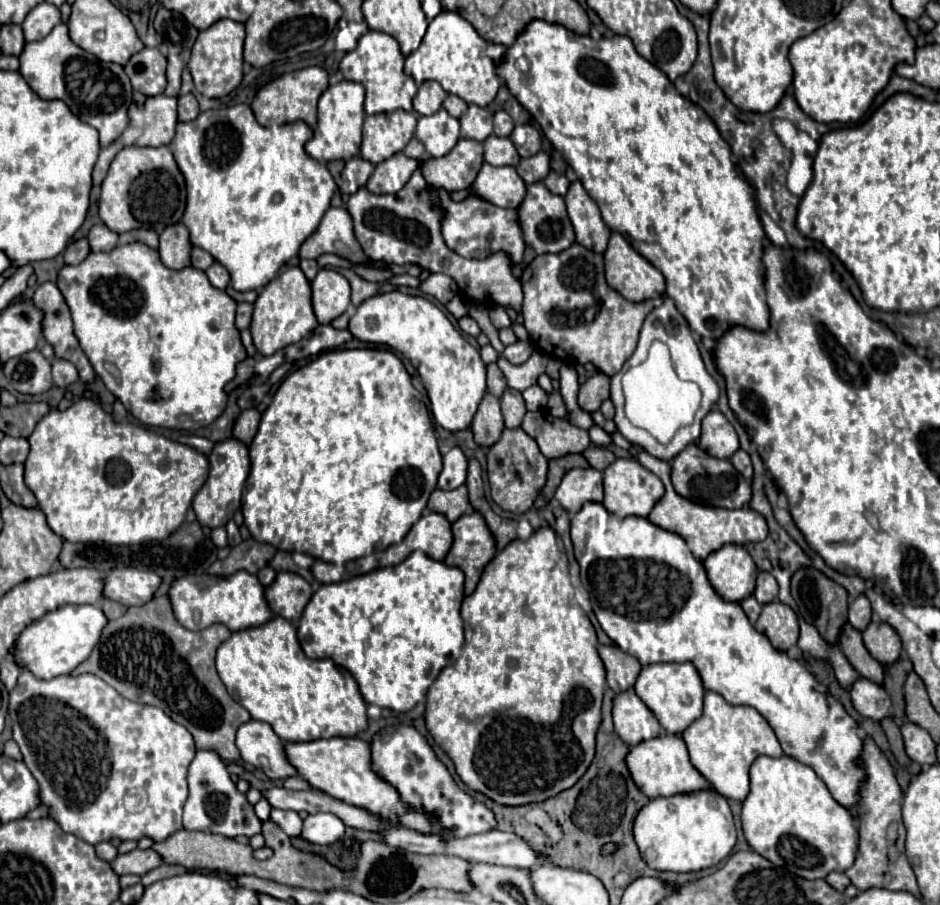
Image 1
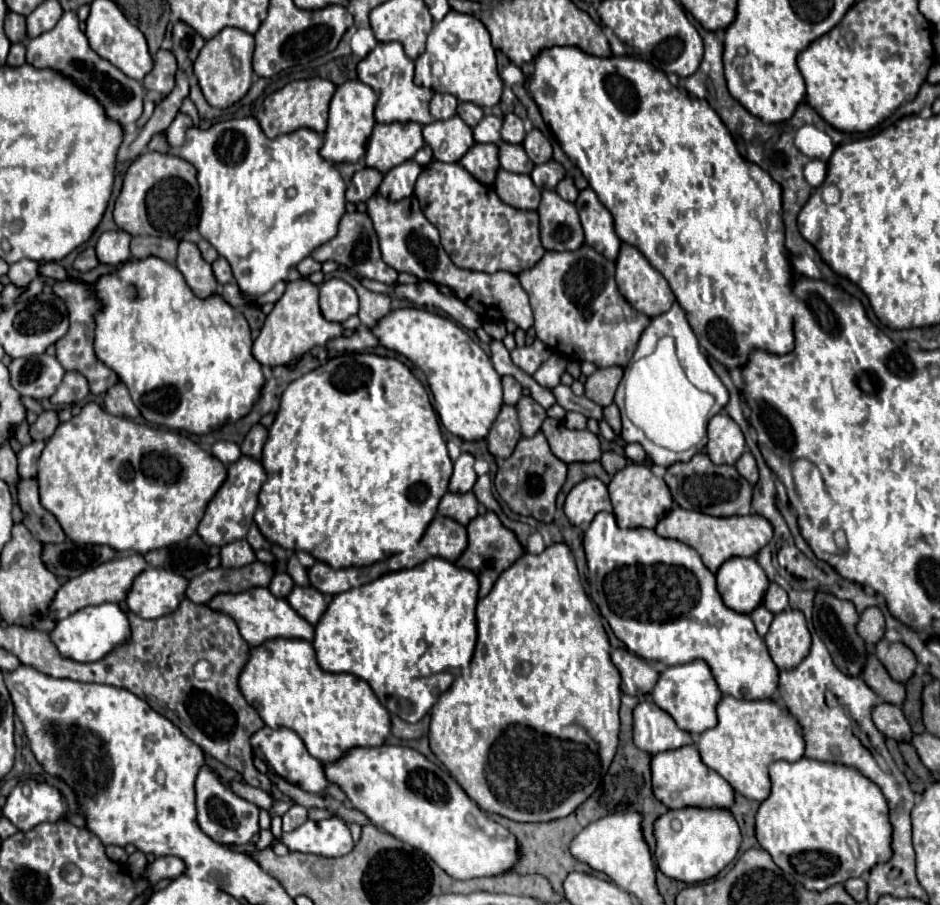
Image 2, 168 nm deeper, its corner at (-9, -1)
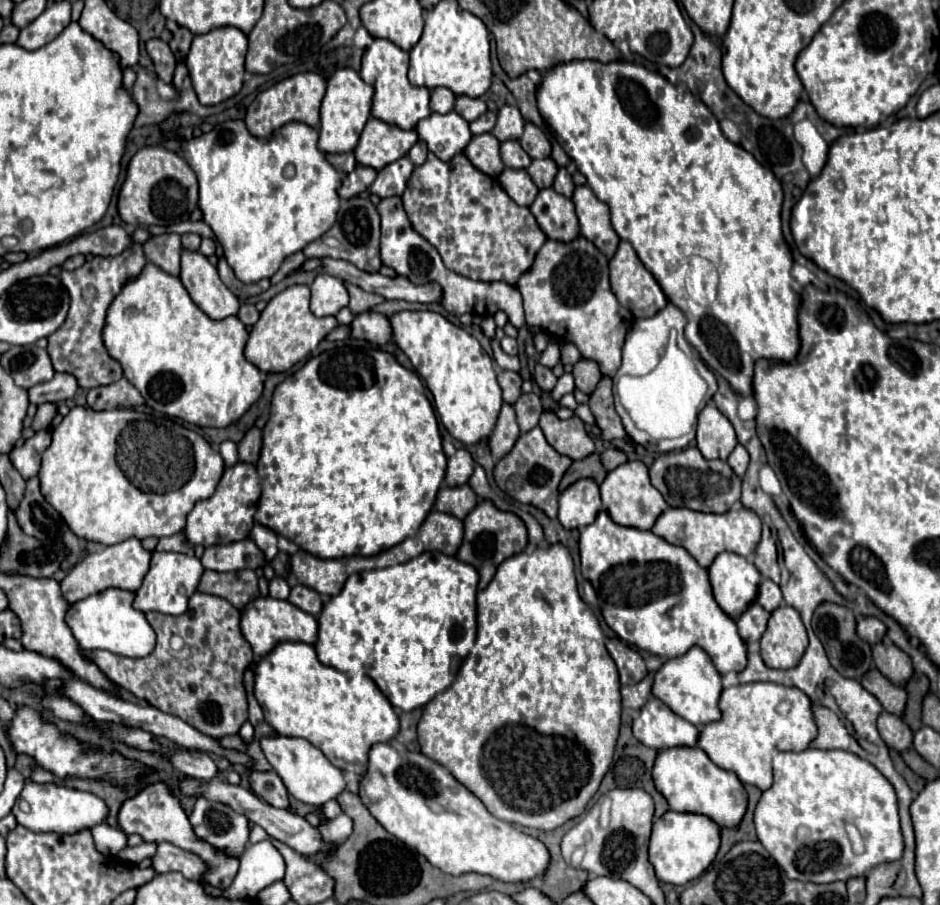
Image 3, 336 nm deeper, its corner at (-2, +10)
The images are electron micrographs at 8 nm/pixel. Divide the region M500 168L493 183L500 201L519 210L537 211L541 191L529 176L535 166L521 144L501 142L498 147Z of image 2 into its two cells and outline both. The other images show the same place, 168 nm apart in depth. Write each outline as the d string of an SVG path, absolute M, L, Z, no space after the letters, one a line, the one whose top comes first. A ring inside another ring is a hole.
M499 143L498 158L501 168L517 174L529 175L535 166L521 144Z
M499 168L493 183L500 201L519 210L537 211L541 191L528 174L517 174Z

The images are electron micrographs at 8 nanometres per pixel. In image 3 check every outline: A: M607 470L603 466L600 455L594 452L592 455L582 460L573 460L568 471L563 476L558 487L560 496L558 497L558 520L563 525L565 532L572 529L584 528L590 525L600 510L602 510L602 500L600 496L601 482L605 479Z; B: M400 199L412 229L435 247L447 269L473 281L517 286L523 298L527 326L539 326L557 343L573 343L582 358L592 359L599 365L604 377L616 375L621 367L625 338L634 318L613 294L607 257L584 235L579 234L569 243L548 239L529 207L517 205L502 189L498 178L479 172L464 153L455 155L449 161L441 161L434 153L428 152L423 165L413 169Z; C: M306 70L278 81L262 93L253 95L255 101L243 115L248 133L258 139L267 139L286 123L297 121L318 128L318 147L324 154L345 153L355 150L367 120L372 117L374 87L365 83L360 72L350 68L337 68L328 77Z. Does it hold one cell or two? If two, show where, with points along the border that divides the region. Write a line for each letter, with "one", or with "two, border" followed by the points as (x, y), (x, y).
A: two, border (599, 486), (591, 479), (582, 478), (560, 492)
B: two, border (548, 239), (536, 252), (531, 266), (516, 281), (516, 285)
C: two, border (327, 77), (324, 95), (319, 106), (318, 127)

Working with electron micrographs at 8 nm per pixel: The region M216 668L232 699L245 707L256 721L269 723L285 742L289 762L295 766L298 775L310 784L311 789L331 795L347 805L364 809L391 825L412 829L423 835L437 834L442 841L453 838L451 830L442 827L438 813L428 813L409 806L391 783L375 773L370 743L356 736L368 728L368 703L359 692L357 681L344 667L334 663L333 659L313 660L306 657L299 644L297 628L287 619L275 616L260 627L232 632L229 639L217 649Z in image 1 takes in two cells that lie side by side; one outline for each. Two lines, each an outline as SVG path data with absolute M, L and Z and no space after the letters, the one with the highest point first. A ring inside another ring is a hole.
M273 619L252 629L232 632L217 649L216 668L219 678L232 699L245 707L253 719L273 727L282 741L300 743L329 739L330 737L356 737L368 725L367 705L353 675L333 659L313 660L305 656L297 636L297 628L287 619Z
M357 736L330 737L300 743L285 742L285 751L289 762L295 766L298 775L310 784L311 789L331 795L347 805L364 809L391 825L412 829L423 835L437 834L442 841L453 838L451 830L442 827L438 813L428 813L409 806L391 783L375 773L369 742Z

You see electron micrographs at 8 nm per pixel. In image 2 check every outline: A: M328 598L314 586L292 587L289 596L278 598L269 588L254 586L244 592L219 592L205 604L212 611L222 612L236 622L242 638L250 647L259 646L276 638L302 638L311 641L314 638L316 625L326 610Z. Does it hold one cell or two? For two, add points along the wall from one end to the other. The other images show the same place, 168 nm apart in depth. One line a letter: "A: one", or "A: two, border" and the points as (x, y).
A: two, border (285, 598), (287, 603), (299, 615), (313, 625)

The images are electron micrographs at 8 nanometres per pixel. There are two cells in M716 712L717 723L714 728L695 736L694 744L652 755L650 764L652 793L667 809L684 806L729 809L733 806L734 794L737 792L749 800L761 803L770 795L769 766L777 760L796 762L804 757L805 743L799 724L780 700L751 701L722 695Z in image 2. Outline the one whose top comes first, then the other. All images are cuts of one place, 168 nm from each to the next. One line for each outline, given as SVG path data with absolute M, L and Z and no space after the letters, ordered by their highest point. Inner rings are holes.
M722 695L716 708L717 723L695 736L702 762L718 772L738 794L762 802L770 795L769 766L777 760L796 762L804 757L805 743L797 720L784 704L768 700L740 700Z
M694 744L652 755L650 770L652 793L667 809L684 806L729 809L735 801L735 791L732 786L718 772L702 762L699 750Z

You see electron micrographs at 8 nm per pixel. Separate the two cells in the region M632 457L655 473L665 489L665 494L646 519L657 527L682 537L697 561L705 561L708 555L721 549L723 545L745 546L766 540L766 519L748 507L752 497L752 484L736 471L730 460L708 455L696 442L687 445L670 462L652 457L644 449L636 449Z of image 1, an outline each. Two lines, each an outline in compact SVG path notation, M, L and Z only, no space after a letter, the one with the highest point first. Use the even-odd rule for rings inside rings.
M696 442L691 443L670 461L671 484L678 495L698 505L723 509L742 509L752 497L752 484L727 459L717 459L705 453Z
M636 449L633 456L636 461L639 461L643 467L655 473L661 482L663 482L665 494L661 500L655 504L653 510L650 511L648 517L651 523L677 533L687 543L689 550L697 561L703 562L707 559L708 555L723 547L723 545L741 545L751 542L763 542L768 536L768 525L763 515L757 513L754 509L748 506L742 509L723 509L716 507L707 507L693 503L688 499L684 499L681 495L676 493L673 485L671 484L671 466L670 462L661 461L649 455L644 449Z

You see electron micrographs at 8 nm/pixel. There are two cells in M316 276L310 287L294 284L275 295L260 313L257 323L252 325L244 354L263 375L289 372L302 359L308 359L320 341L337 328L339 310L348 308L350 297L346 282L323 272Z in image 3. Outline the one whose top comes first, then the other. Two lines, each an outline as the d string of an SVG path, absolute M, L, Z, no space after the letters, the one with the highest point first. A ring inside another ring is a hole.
M319 272L310 285L310 309L317 317L336 316L339 310L348 308L350 301L346 282Z
M290 285L273 299L260 313L260 318L252 325L244 354L263 375L289 372L302 359L308 359L317 349L320 341L327 338L337 328L336 316L317 317L310 309L310 287Z

